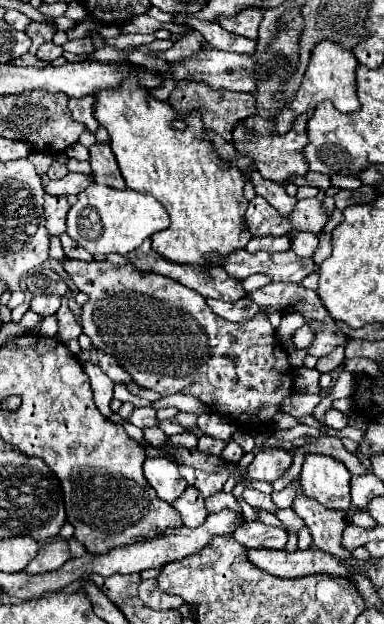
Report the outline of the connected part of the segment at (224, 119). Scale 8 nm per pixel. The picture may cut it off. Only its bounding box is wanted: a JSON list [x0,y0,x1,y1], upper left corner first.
[169,82,257,142]

